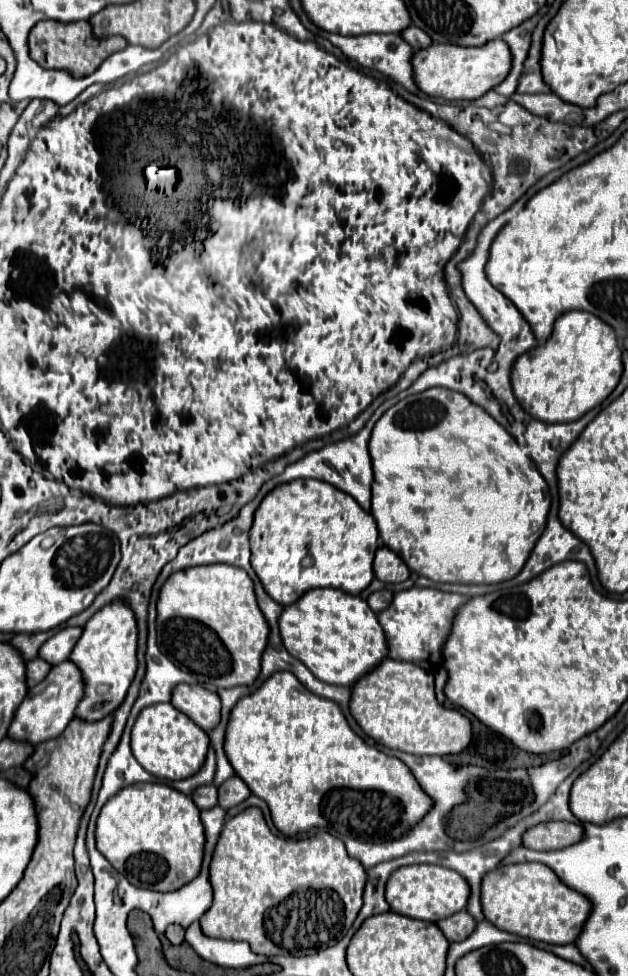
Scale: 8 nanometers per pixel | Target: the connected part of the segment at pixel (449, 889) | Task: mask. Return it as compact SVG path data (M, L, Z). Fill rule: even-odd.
M418 864L418 866L398 868L390 876L388 888L386 888L386 898L388 898L390 908L396 914L416 918L416 920L438 922L460 910L466 910L468 900L470 900L470 884L456 870L444 868L444 866L434 866L434 864Z

